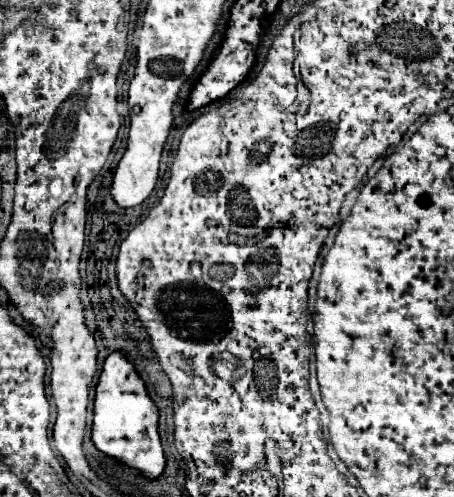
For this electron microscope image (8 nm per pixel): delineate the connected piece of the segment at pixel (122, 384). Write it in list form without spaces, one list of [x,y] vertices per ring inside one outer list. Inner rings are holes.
[[[112,352],[106,358],[96,384],[92,442],[102,454],[122,466],[134,468],[146,480],[156,480],[164,470],[166,460],[158,436],[158,408],[150,400],[140,376],[134,372],[132,362],[120,352]]]

